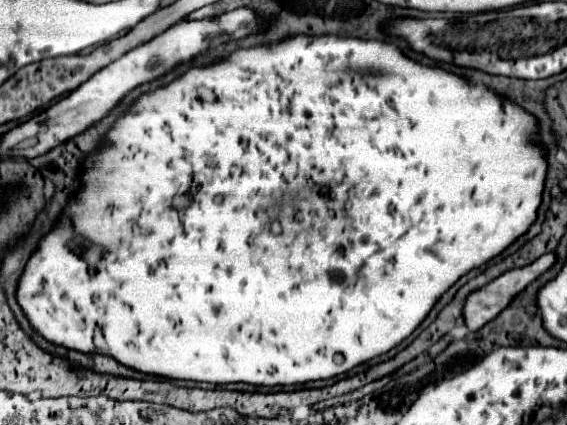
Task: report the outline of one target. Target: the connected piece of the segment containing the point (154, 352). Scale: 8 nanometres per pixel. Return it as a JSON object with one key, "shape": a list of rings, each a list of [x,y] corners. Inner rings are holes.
{"shape":[[[294,35],[294,37],[286,37],[282,41],[276,43],[268,43],[268,45],[256,45],[256,47],[248,47],[248,49],[236,49],[232,51],[224,61],[212,63],[212,65],[204,65],[204,67],[190,67],[186,73],[182,73],[180,77],[176,77],[172,83],[156,87],[148,93],[142,93],[126,111],[124,115],[120,115],[110,131],[104,135],[104,141],[88,153],[88,157],[84,159],[82,165],[82,173],[80,173],[80,187],[78,191],[68,199],[60,219],[54,223],[54,227],[38,241],[36,251],[30,255],[18,287],[16,287],[16,301],[22,307],[30,327],[42,335],[46,341],[50,341],[56,347],[64,347],[64,349],[74,349],[80,353],[100,353],[100,355],[108,355],[112,359],[116,359],[120,365],[130,367],[134,371],[140,371],[144,375],[156,375],[156,377],[164,377],[164,379],[180,379],[180,381],[202,381],[202,383],[212,383],[212,385],[226,385],[226,383],[248,383],[248,385],[256,385],[256,387],[276,387],[276,385],[302,385],[308,381],[320,381],[320,379],[332,379],[336,375],[348,373],[350,369],[380,357],[384,353],[388,353],[390,349],[394,349],[396,345],[400,345],[408,335],[412,335],[412,331],[426,319],[426,315],[432,311],[432,307],[436,305],[436,301],[468,271],[478,269],[480,265],[488,263],[490,259],[498,257],[504,249],[508,249],[518,237],[522,237],[524,233],[530,231],[530,227],[534,225],[536,217],[538,217],[538,207],[540,207],[540,199],[542,199],[542,191],[544,191],[544,183],[546,183],[546,173],[548,173],[548,155],[546,149],[542,145],[540,139],[540,125],[538,119],[528,113],[524,107],[520,107],[518,103],[514,103],[512,99],[498,95],[496,91],[488,89],[484,83],[476,83],[470,81],[462,75],[456,75],[452,71],[440,69],[440,67],[430,67],[430,65],[422,65],[420,61],[414,61],[410,57],[406,57],[394,43],[386,43],[380,39],[358,39],[358,37],[340,37],[340,35],[320,35],[320,37],[308,37],[308,35]],[[326,187],[330,199],[326,201],[322,197],[322,193],[318,193],[318,189]],[[180,197],[188,197],[190,205],[184,207],[176,207]],[[272,219],[278,219],[282,223],[282,233],[280,235],[272,235],[270,233],[270,223]],[[94,247],[94,253],[98,253],[98,257],[86,261],[84,251]]]}

